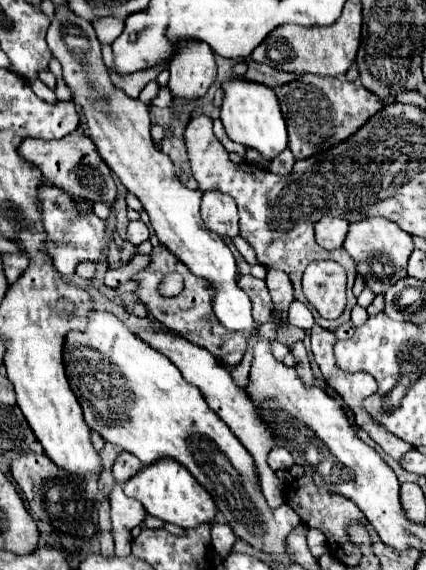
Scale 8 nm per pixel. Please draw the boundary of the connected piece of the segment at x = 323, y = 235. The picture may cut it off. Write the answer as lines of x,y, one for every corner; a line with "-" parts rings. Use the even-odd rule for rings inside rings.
333,215
321,217
315,223
315,239
321,247
325,247
329,251
337,249
345,241
347,227
349,227
349,223
345,219
339,219
339,217
333,217

